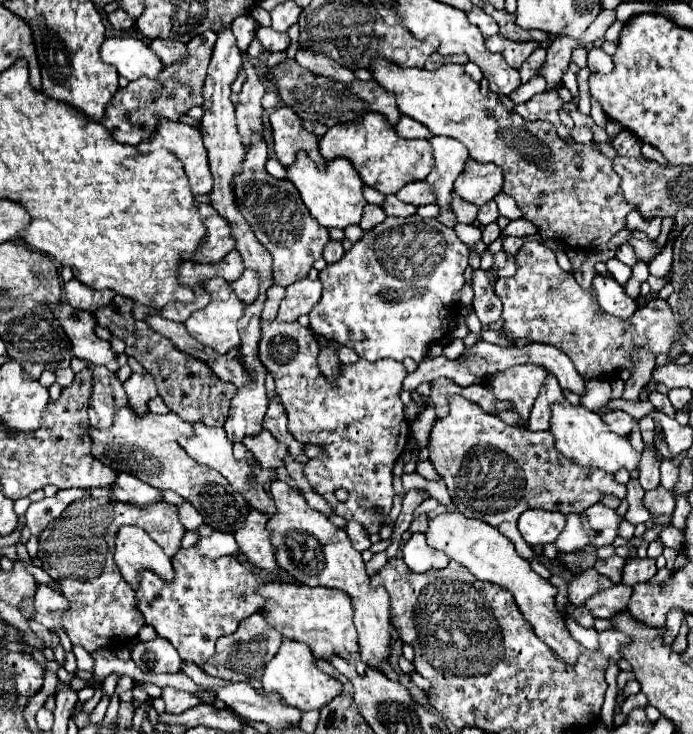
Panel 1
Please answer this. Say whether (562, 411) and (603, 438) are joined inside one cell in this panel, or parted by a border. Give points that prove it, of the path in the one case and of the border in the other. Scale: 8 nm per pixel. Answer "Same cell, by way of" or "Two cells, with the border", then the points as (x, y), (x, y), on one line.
Same cell, by way of (581, 424)

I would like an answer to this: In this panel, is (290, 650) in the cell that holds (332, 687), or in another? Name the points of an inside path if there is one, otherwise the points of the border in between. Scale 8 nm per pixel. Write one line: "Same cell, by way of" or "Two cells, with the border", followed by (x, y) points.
Same cell, by way of (331, 688)

